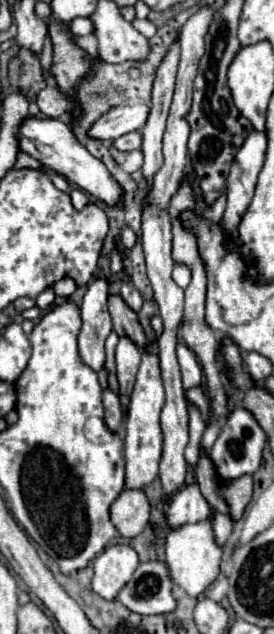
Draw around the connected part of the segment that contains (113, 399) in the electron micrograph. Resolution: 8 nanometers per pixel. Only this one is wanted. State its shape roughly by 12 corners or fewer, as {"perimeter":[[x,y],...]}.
{"perimeter":[[105,389],[105,423],[113,433],[123,425],[123,407],[111,389]]}

